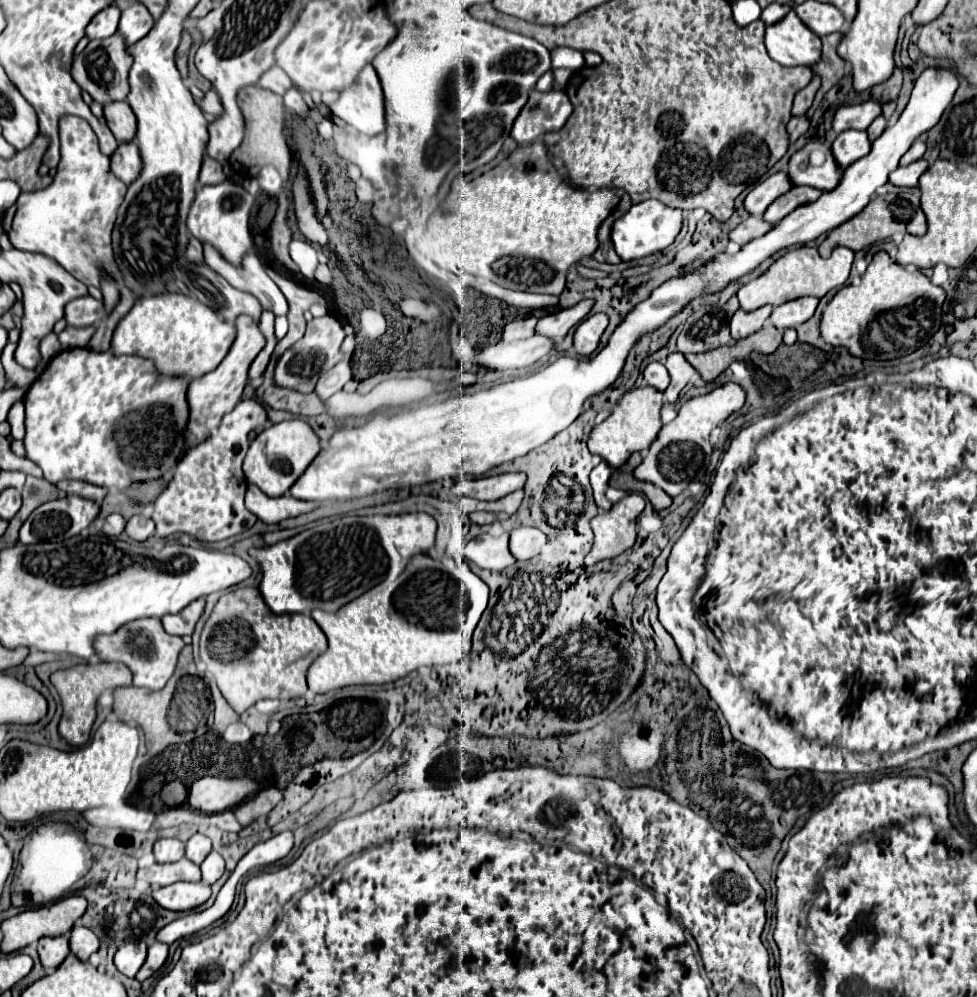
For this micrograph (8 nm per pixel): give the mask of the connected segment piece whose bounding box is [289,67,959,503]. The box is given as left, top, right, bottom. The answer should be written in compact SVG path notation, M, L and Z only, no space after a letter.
M941 67L925 69L919 75L919 79L915 81L911 99L909 99L905 111L901 113L899 121L895 125L887 127L871 143L871 151L861 161L855 161L853 165L849 165L843 171L843 177L841 177L837 189L825 191L817 201L813 201L809 205L799 205L793 213L789 213L789 217L777 221L777 225L773 225L773 229L769 233L749 241L737 253L733 253L733 255L721 253L715 259L709 259L705 265L697 267L695 271L679 275L679 277L673 277L673 279L665 281L663 285L659 285L657 289L653 289L647 299L639 301L625 315L625 319L617 325L617 329L609 337L607 345L599 353L595 353L591 357L561 355L551 365L543 367L541 371L537 371L537 373L533 373L529 377L519 377L519 379L513 379L513 381L507 381L507 383L499 383L499 385L493 385L491 389L485 389L485 391L479 391L479 393L473 393L473 395L459 393L459 395L449 397L443 403L417 405L417 407L403 409L403 411L379 413L379 415L375 415L371 421L367 421L361 427L341 429L341 431L337 431L331 437L329 445L311 461L311 465L305 469L305 473L295 481L295 485L289 489L291 495L297 497L297 499L319 501L319 503L323 503L323 501L347 501L347 499L365 497L365 495L371 495L371 493L377 493L377 491L383 491L383 489L395 489L395 487L401 489L401 487L421 485L421 483L429 483L429 481L437 481L437 479L445 479L445 477L457 477L457 475L481 477L489 469L493 469L493 467L497 467L501 463L509 463L515 457L527 455L535 447L541 447L543 443L553 439L559 431L567 429L581 415L583 403L589 397L603 393L607 387L611 387L615 383L615 379L619 377L619 373L621 373L621 369L625 365L625 359L627 359L629 351L639 343L639 339L643 335L657 331L673 315L681 313L691 301L695 301L695 299L699 299L703 295L719 293L731 281L737 281L743 275L755 271L765 259L773 257L777 251L787 249L787 247L795 247L795 245L805 245L805 243L817 239L819 235L833 231L835 227L839 227L841 223L849 221L851 217L855 217L873 199L877 187L887 183L889 173L897 169L899 159L911 147L911 143L921 133L925 133L925 131L929 131L931 127L937 125L937 121L941 119L945 107L951 103L957 87L959 87L959 79L957 79L955 71L941 69Z

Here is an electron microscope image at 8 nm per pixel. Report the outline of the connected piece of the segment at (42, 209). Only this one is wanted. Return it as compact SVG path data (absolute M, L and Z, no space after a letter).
M73 115L61 117L59 139L61 139L61 161L57 165L57 173L55 173L51 185L45 189L39 189L39 191L29 191L29 193L23 191L19 195L17 203L10 207L7 213L3 213L1 225L7 231L15 249L43 253L43 255L55 259L63 269L67 269L73 277L77 277L85 285L99 287L101 267L109 275L119 279L115 275L115 269L113 269L113 251L111 251L109 233L113 229L115 215L117 215L117 209L125 197L127 185L117 181L117 177L113 177L113 173L109 169L109 157L105 157L99 151L97 137L85 119L79 119Z

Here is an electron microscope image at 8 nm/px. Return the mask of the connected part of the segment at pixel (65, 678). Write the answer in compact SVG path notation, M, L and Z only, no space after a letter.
M81 663L81 665L73 665L69 669L63 669L63 671L55 671L51 675L51 683L59 691L61 701L63 701L63 717L59 721L59 733L67 743L81 747L89 741L89 733L91 733L93 721L95 721L95 705L97 705L99 695L107 689L131 685L131 671L123 663L95 663L95 665Z

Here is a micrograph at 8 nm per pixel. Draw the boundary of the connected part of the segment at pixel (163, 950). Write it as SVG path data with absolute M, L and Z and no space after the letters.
M155 941L155 943L149 947L147 959L145 959L143 967L139 969L139 973L135 975L135 979L137 979L137 981L145 981L147 977L151 977L151 975L165 963L165 959L167 959L167 949L169 949L169 947L167 947L165 943Z

